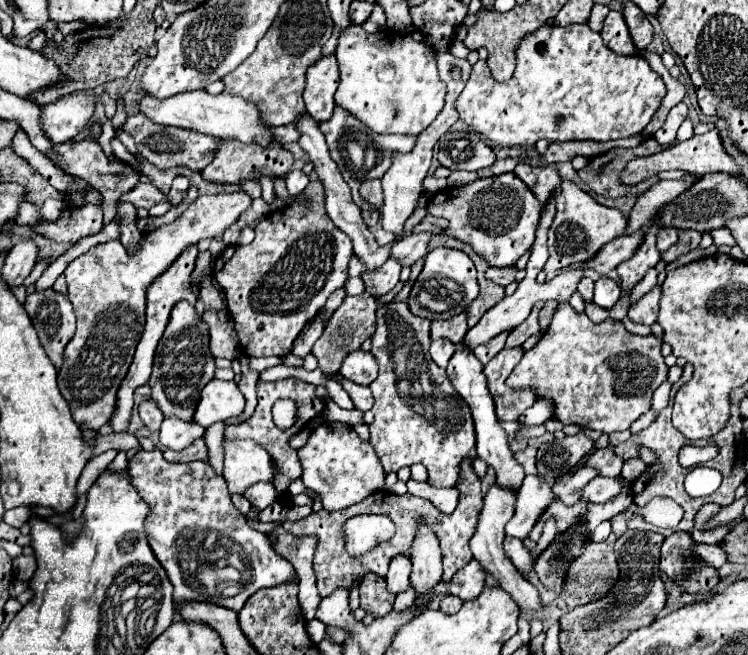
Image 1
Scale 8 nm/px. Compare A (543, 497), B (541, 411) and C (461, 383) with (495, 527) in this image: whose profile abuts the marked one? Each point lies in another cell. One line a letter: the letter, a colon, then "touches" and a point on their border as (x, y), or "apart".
A: touches (512, 515)
B: apart
C: touches (505, 487)

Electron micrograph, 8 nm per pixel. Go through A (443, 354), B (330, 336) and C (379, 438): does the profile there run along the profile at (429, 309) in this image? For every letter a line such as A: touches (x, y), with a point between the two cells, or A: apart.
A: apart
B: apart
C: touches (415, 314)

